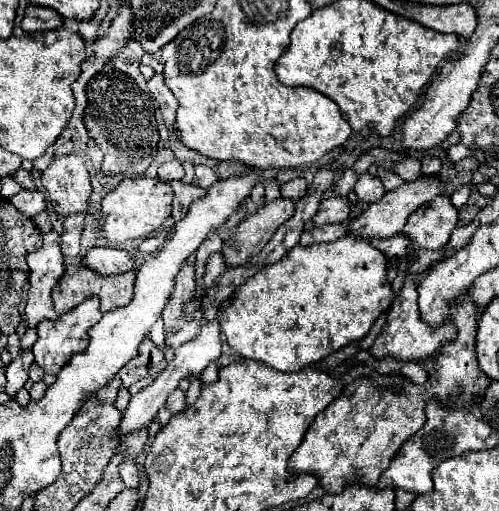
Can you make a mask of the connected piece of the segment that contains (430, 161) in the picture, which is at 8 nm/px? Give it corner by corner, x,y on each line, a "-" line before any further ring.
424,156
420,164
422,164
422,174
438,174
442,166
440,158
432,158
432,156

